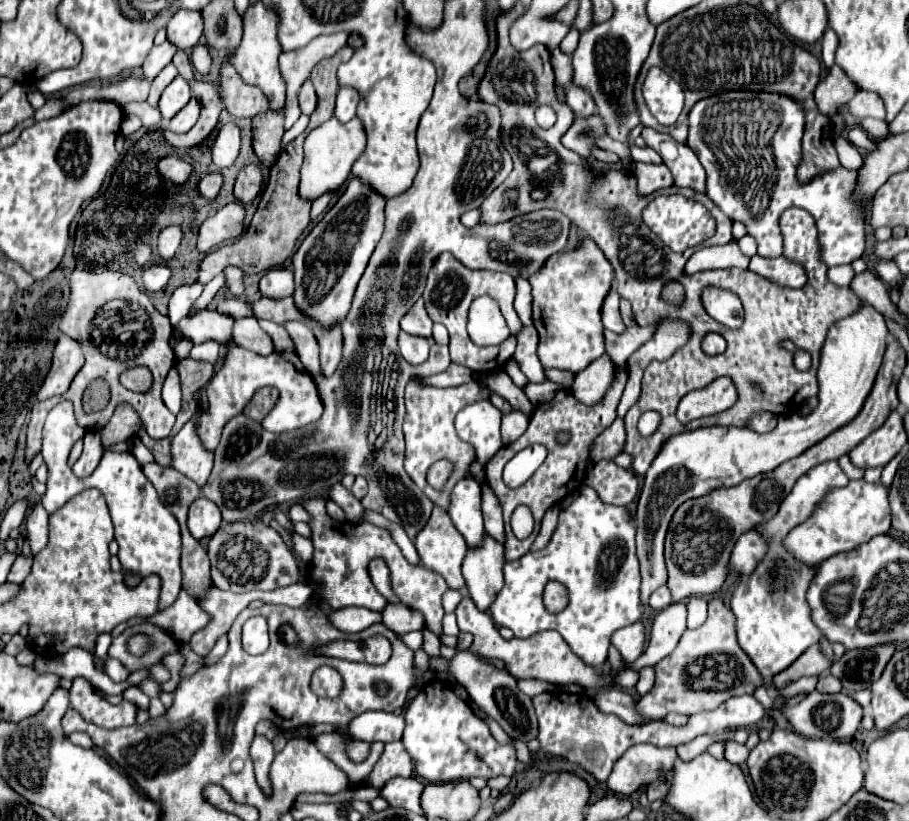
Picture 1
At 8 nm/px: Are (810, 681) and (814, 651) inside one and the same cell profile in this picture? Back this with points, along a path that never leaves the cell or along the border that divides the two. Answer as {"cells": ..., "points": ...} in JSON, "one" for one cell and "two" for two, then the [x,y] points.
{"cells":"two","points":[[777,691],[779,689],[784,689],[786,686],[793,684],[794,682],[796,682],[796,680],[799,680],[804,676],[820,676]]}

